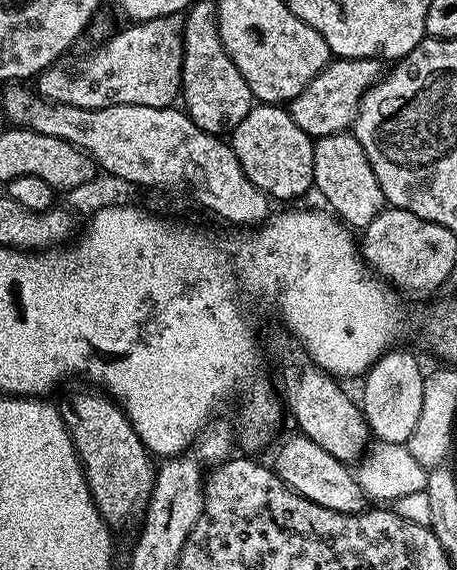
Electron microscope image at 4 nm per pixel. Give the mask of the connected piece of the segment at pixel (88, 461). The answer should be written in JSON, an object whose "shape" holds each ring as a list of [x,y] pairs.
{"shape":[[[90,391],[94,392],[74,392],[63,398],[60,403],[62,420],[70,431],[74,449],[86,471],[94,505],[102,519],[111,526],[137,521],[145,513],[154,489],[155,461],[140,442],[121,406],[101,391]]]}

